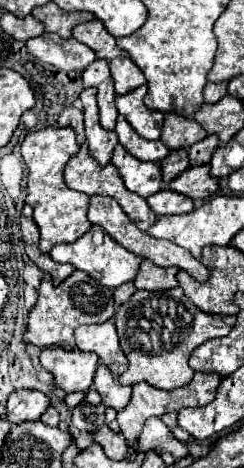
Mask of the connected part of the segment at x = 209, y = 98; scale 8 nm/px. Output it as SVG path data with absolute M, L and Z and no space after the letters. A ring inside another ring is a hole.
M208 82L204 88L204 102L214 104L214 102L222 100L226 96L226 86L228 86L228 82L218 82L218 84Z

